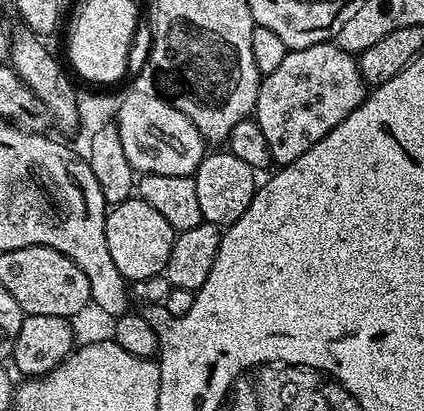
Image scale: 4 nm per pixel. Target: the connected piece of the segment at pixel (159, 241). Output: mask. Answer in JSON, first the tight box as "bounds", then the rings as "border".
{"bounds":[105,196,176,283],"border":[[[133,196],[109,207],[105,235],[108,252],[112,252],[112,264],[116,264],[124,278],[133,283],[165,271],[168,252],[172,252],[176,232],[170,227],[168,220],[164,220],[160,212],[156,212],[156,208]]]}

